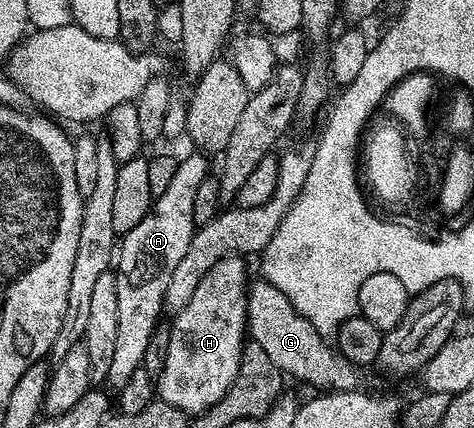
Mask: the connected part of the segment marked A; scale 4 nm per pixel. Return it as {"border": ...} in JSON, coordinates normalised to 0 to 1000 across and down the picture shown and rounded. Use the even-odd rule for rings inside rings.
{"border":[[[432,362],[382,367],[363,428],[316,481],[316,495],[287,528],[255,554],[245,589],[245,636],[249,650],[251,745],[245,769],[245,820],[236,825],[236,855],[228,855],[224,886],[230,904],[255,909],[289,860],[297,860],[304,818],[321,790],[325,766],[344,745],[346,703],[363,631],[388,603],[414,540],[414,516],[405,500],[405,470],[414,465],[414,442],[445,400]]]}

